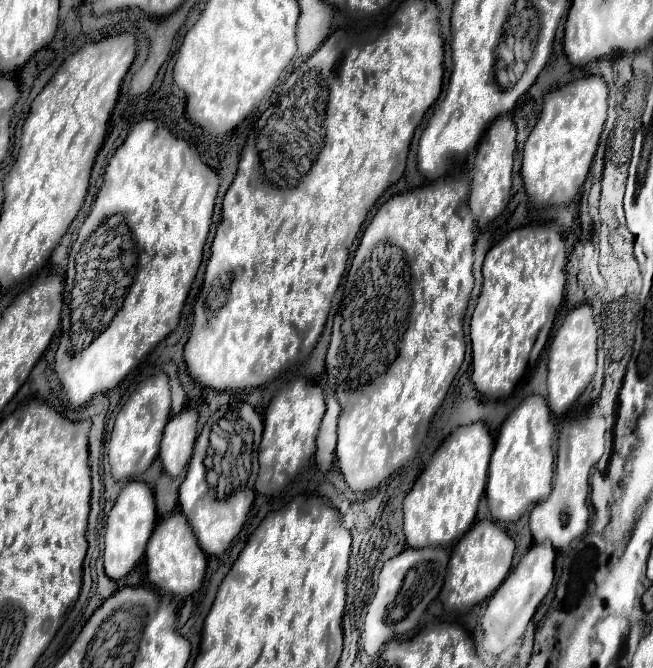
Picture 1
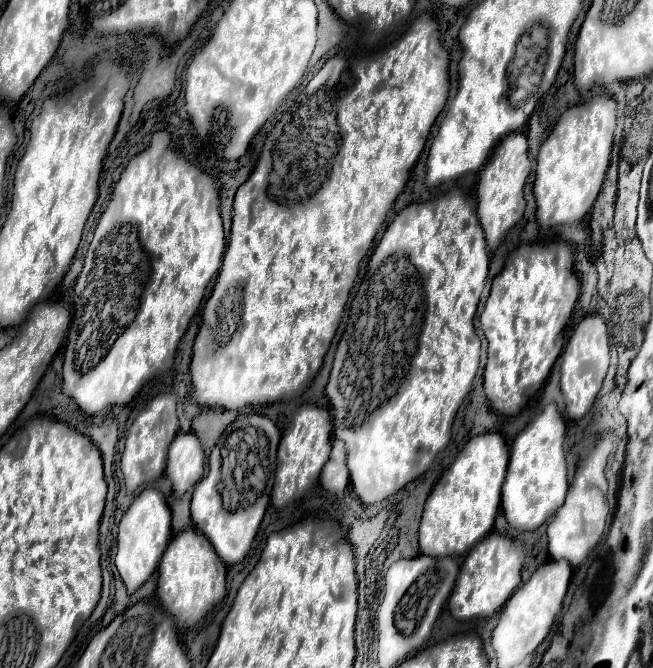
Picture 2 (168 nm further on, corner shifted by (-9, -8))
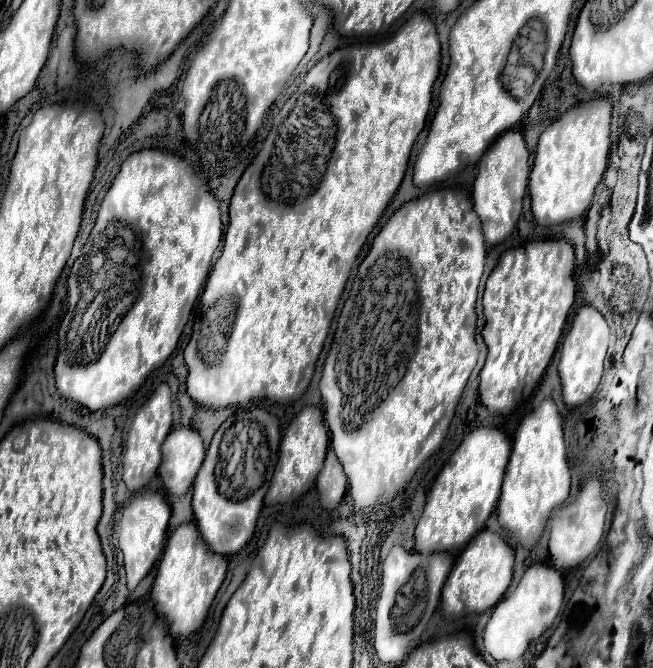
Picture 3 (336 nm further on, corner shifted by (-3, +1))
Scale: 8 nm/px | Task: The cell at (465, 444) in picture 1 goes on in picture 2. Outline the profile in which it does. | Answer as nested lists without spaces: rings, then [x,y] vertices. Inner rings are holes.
[[[498,432],[480,434],[468,440],[426,500],[418,530],[422,554],[466,556],[470,548],[492,530],[500,508],[500,490],[508,468],[508,458],[510,450]]]

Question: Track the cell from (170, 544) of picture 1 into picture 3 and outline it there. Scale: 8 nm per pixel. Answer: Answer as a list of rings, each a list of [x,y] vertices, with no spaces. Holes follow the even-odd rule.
[[[184,523],[174,529],[168,537],[162,559],[158,563],[156,579],[152,585],[152,601],[170,625],[174,635],[190,635],[194,633],[206,619],[206,613],[216,597],[216,591],[224,583],[228,561],[222,555],[214,555],[210,547],[206,547],[204,539],[198,533],[194,523]]]

